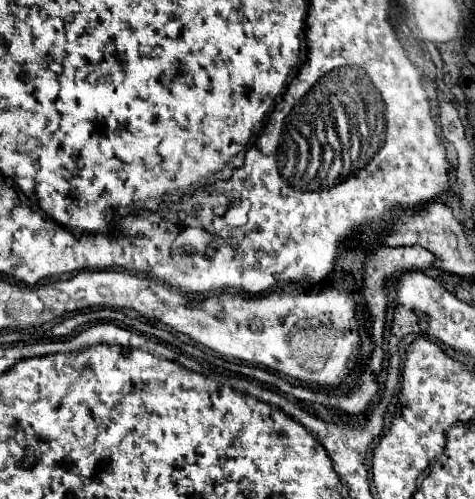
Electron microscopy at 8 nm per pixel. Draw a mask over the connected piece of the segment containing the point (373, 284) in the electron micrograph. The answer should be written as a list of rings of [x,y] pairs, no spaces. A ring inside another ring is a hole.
[[[380,247],[374,251],[374,255],[368,257],[366,261],[366,273],[364,273],[364,297],[368,305],[368,313],[372,317],[372,335],[374,339],[382,339],[384,335],[384,325],[386,325],[386,313],[388,313],[388,279],[396,273],[406,273],[406,271],[424,271],[434,267],[436,257],[422,249],[422,247]]]

